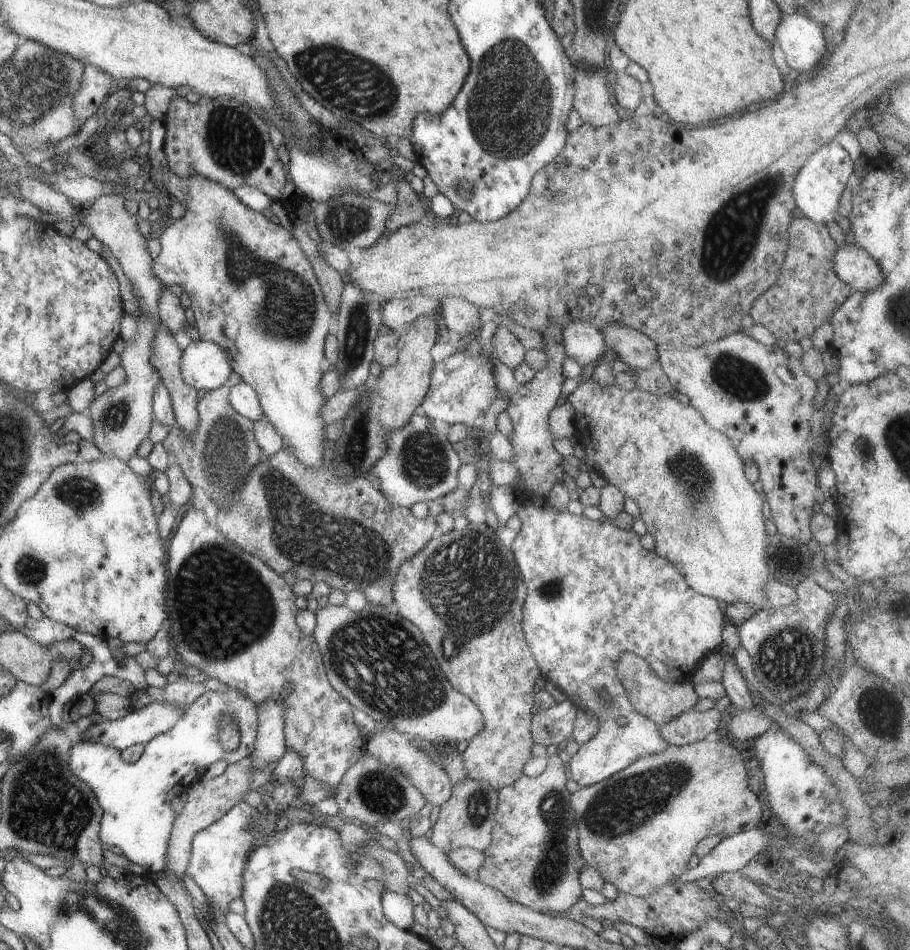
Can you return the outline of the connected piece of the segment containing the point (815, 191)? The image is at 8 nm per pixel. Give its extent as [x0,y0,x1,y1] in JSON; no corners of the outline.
[792,140,855,225]

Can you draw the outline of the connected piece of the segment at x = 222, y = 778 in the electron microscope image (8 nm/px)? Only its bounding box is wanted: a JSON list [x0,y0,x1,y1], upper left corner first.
[165,755,276,878]

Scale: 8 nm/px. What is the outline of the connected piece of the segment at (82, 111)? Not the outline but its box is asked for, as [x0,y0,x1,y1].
[72,64,117,123]

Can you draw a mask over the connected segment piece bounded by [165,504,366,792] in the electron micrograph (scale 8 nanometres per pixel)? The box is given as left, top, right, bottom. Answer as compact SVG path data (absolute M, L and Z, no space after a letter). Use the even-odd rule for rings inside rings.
M190 504L186 506L183 517L181 518L173 538L170 540L170 544L167 551L167 570L166 570L166 613L167 620L170 626L171 636L171 649L174 658L176 659L177 666L182 667L188 672L205 672L208 678L216 678L221 685L237 689L240 693L244 694L251 702L258 706L263 700L275 699L282 704L283 716L284 716L284 741L287 749L294 750L299 754L299 757L304 760L305 775L312 776L315 780L320 780L332 788L332 792L340 782L342 774L352 764L355 764L356 760L366 752L365 743L361 739L359 730L353 723L352 706L329 684L327 680L323 663L321 660L321 653L315 644L315 639L311 635L305 636L295 624L295 615L298 609L293 603L295 596L291 591L291 587L287 585L283 578L281 578L271 567L267 566L267 563L259 560L251 553L241 550L236 547L231 541L228 541L222 532L216 528L215 524L209 524L205 517L205 513L201 510L194 509ZM284 684L292 684L292 690L287 696L279 695L281 688Z

